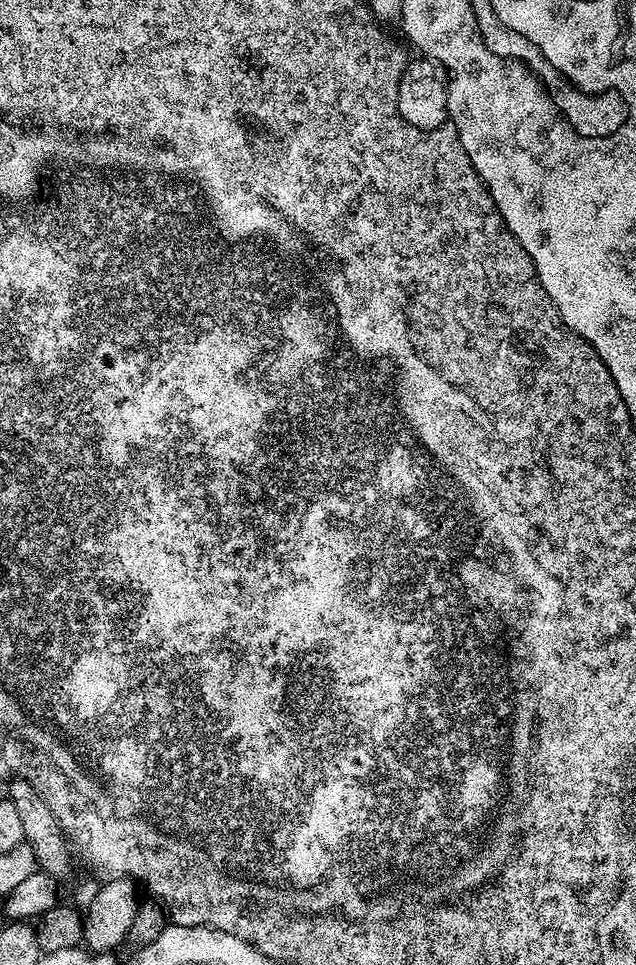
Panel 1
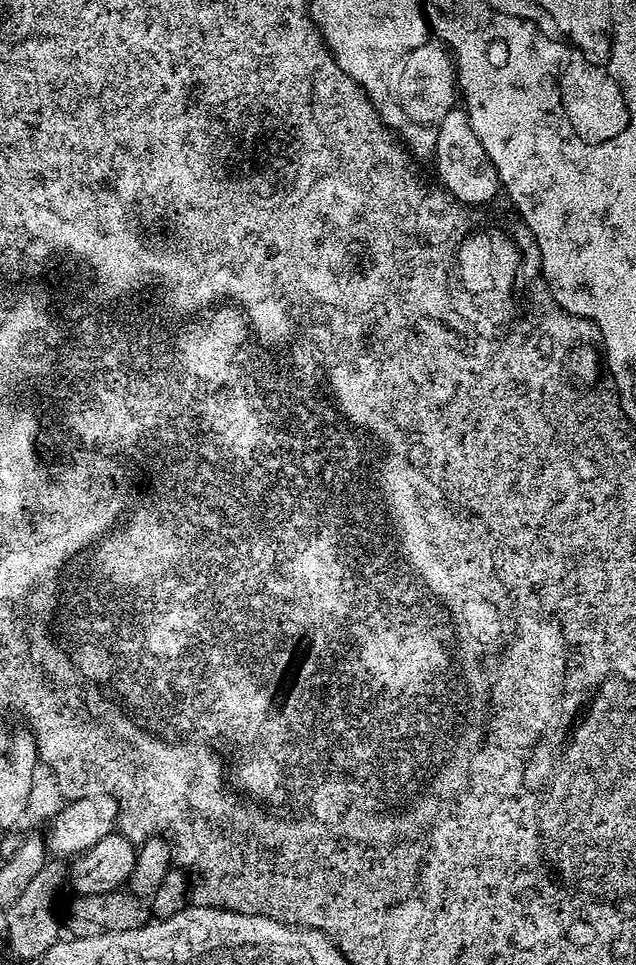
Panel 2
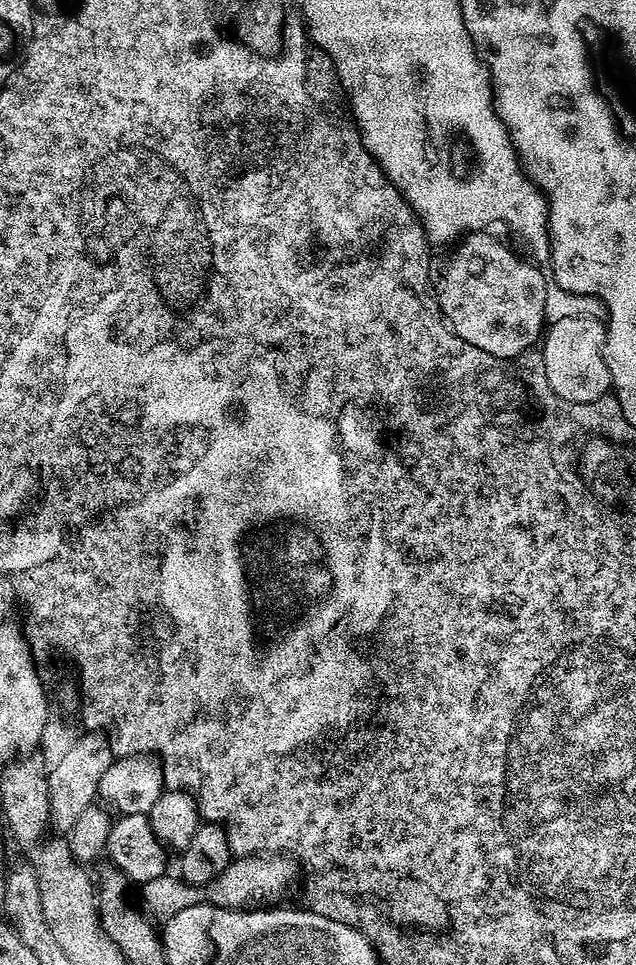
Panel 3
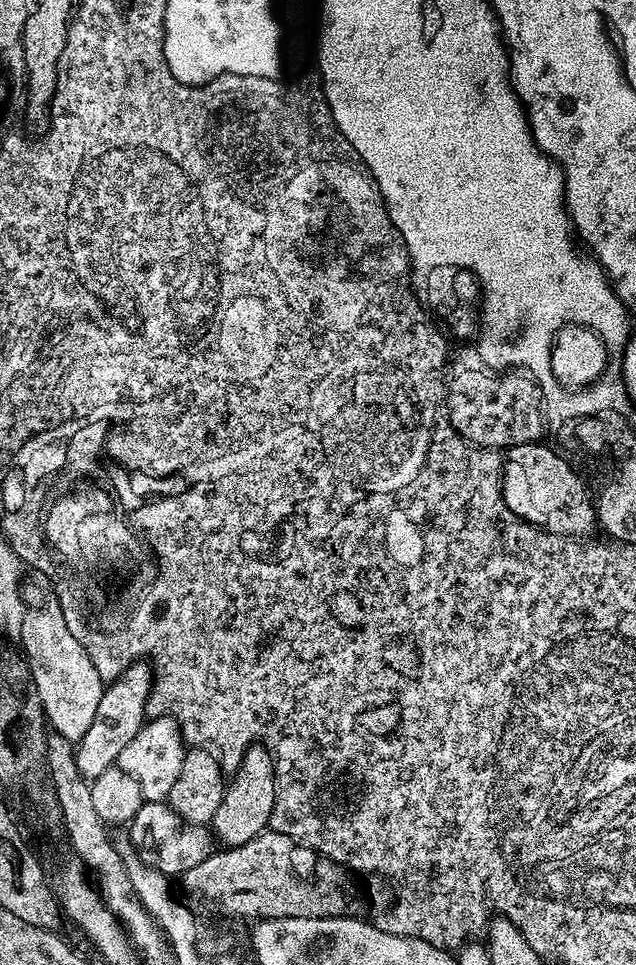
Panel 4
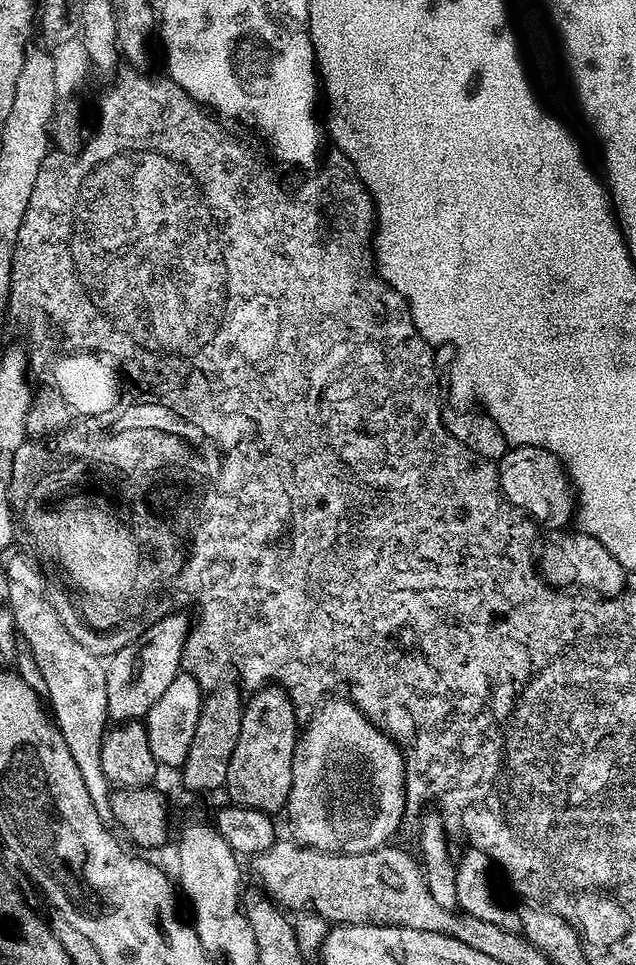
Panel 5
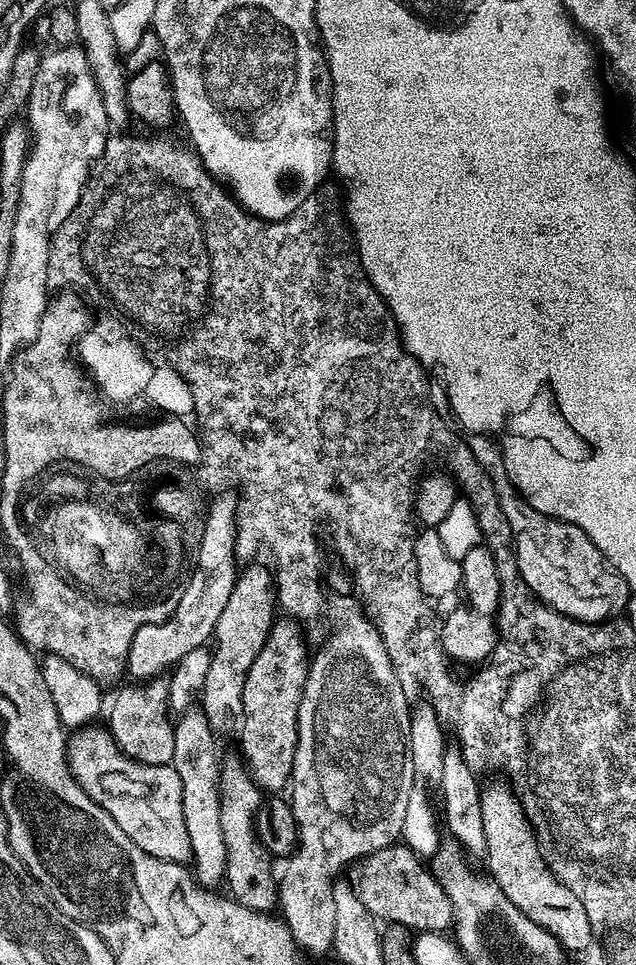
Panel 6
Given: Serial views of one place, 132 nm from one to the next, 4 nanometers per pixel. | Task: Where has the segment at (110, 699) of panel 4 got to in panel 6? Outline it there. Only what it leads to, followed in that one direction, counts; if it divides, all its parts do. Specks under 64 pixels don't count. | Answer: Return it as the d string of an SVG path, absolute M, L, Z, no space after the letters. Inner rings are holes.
M216 494L211 498L213 499L212 505L209 508L207 505L204 516L204 532L200 535L200 543L194 553L192 574L188 577L188 585L184 588L178 606L170 612L167 620L142 626L138 630L138 634L134 634L134 642L130 642L126 672L129 677L133 676L131 678L133 681L143 682L163 677L165 673L175 668L179 660L186 658L186 654L190 654L190 650L205 647L213 639L218 626L218 618L222 618L222 610L225 608L226 602L230 602L230 594L238 579L238 561L236 559L236 506L238 500L232 494Z

